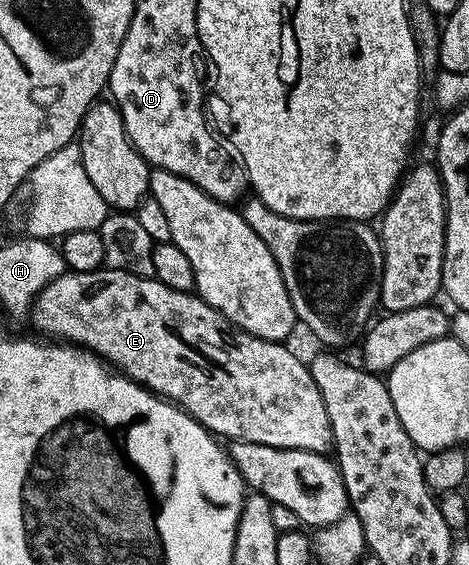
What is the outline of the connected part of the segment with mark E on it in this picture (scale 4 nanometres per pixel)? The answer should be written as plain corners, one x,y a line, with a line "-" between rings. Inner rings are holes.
101,267
95,272
71,272
66,271
60,278
56,278
34,300
34,309
28,317
29,323
34,323
34,328
43,337
49,338
54,342
65,342
80,348
85,348
88,352
93,352
99,360
105,362
111,369
117,370
121,375
130,377
136,383
141,384
143,388
161,396
164,400
188,413
194,421
200,426
204,426
215,437
223,438
227,436
227,441
233,442
243,440
244,442
256,442
264,446
276,446
277,448
295,448
296,450
308,450
309,452
325,453
331,447
332,437
330,434
330,419
328,410
322,401
320,390
312,378
309,367
298,356
293,356
286,349
287,345
273,340
261,340
252,334
242,331
241,328
235,328
230,321
216,311
212,306
208,306
194,292
181,292
172,290
164,286
158,280
149,276
137,276
128,274
124,270
115,268

